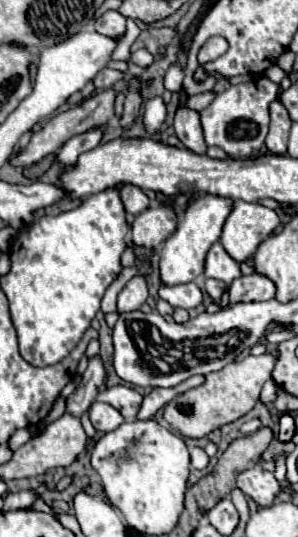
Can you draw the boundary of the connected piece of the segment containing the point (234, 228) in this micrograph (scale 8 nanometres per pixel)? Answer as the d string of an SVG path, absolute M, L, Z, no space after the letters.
M236 199L232 213L224 223L220 243L232 259L236 259L238 263L246 263L256 255L258 245L278 225L280 219L272 209Z

